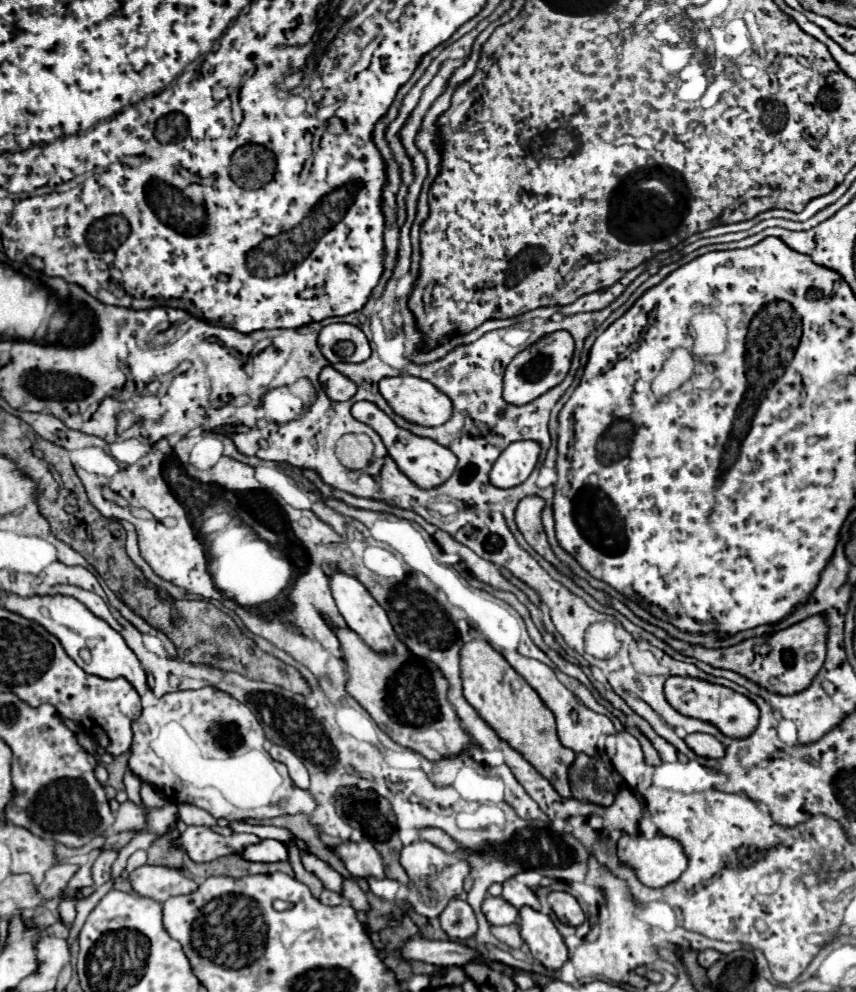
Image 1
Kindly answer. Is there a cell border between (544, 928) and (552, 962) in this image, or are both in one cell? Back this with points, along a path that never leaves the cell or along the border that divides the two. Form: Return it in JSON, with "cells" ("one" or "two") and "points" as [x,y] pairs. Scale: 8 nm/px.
{"cells":"one","points":[[553,945]]}

